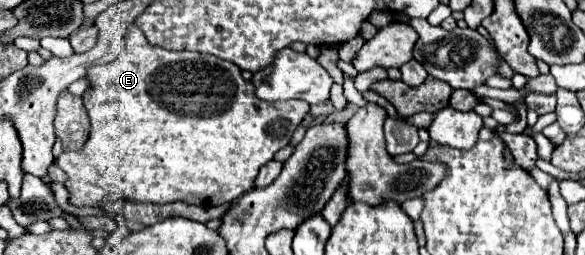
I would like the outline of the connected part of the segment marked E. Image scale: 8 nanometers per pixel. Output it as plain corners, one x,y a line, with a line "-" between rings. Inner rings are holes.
136,24
130,26
128,36
126,36
126,50
110,64
104,66
92,66
88,68
86,74
90,86
84,92
84,106
90,114
92,130
90,138
86,142
86,150
78,152
62,152
60,158
54,162
68,174
66,186
70,190
70,204
72,206
94,206
96,202
116,202
116,200
136,200
136,202
156,202
156,204
168,204
168,202
186,202
186,204
196,204
196,206
220,206
224,202
236,200
240,194
252,190
254,178
258,170
272,160
272,156
288,146
294,130
302,122
302,118
308,114
310,106
308,102
300,100
288,100
288,102
264,102
256,98
254,86
240,76
240,68
232,66
232,62
226,62
222,58
210,56
210,54
200,54
200,52
174,52
174,50
164,50
158,46
150,46
144,38
144,34
138,30

